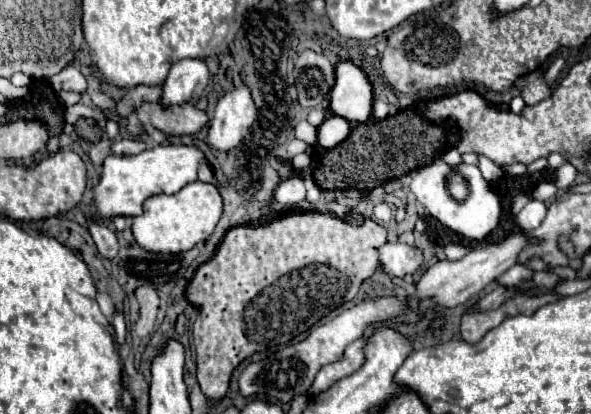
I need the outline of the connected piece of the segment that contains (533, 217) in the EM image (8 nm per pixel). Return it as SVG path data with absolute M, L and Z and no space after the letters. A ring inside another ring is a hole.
M531 198L531 200L523 206L523 210L517 214L517 224L519 224L523 230L535 230L535 228L543 222L545 214L547 214L547 206L545 206L541 200Z

